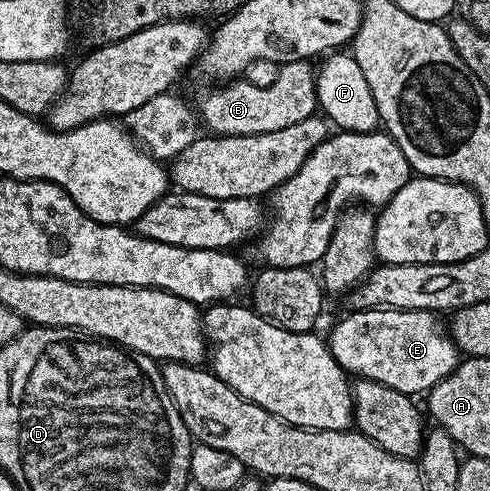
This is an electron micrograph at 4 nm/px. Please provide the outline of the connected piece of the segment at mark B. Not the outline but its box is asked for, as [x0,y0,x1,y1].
[201,60,318,137]

